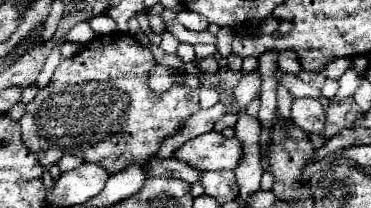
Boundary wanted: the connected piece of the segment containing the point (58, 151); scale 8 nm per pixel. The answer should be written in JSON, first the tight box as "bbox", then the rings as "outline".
{"bbox":[20,34,198,174],"outline":[[[118,34],[96,36],[96,38],[94,38],[92,42],[88,42],[76,56],[72,56],[72,58],[62,58],[60,66],[56,68],[56,72],[54,72],[54,76],[52,76],[52,82],[36,94],[34,102],[30,102],[30,104],[26,106],[26,112],[24,112],[24,116],[20,118],[20,132],[22,132],[22,142],[24,142],[24,146],[36,156],[36,160],[40,162],[40,166],[42,166],[44,170],[50,170],[50,168],[62,158],[62,154],[66,154],[66,152],[84,154],[86,162],[102,164],[110,174],[116,174],[116,172],[122,170],[122,166],[126,166],[128,162],[144,162],[150,154],[154,154],[154,150],[158,150],[158,146],[162,144],[162,138],[166,138],[166,134],[172,134],[172,132],[178,128],[178,124],[184,122],[186,118],[190,118],[190,116],[196,112],[196,108],[198,108],[198,90],[192,90],[192,88],[188,88],[188,86],[178,86],[178,84],[176,84],[176,86],[172,86],[166,94],[156,94],[156,92],[152,92],[152,90],[148,88],[148,84],[146,84],[146,78],[148,78],[148,72],[150,72],[150,64],[154,64],[154,56],[146,50],[146,46],[142,46],[138,40],[134,40],[132,36],[126,36],[126,34],[124,34],[124,36],[118,36]]]}

